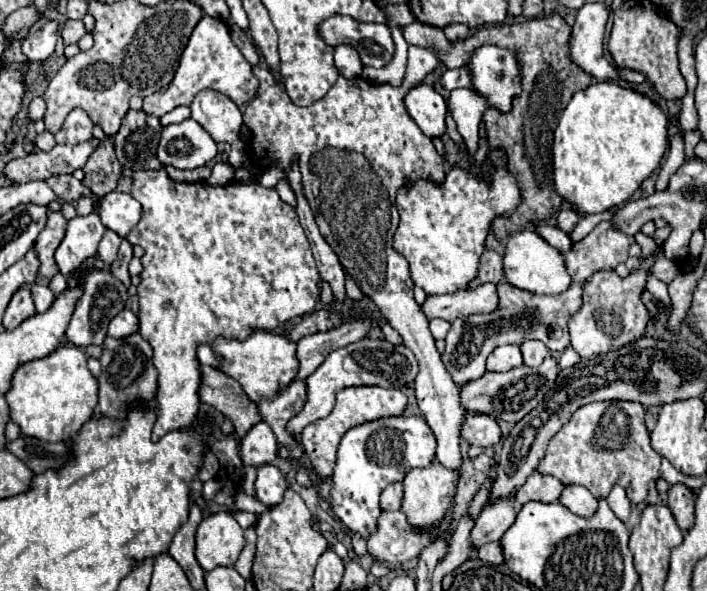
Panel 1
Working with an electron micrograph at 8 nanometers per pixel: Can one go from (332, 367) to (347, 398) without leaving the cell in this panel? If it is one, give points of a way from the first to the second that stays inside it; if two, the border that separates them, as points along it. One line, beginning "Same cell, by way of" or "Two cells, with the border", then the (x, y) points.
Two cells, with the border (305, 458), (304, 448), (302, 447), (303, 430), (309, 424), (329, 416), (335, 407), (336, 395), (343, 388), (373, 385), (390, 389), (402, 389)

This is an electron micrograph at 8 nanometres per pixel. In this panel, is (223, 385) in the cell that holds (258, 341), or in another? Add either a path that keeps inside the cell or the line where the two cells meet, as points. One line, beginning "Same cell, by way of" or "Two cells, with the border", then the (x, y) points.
Two cells, with the border (216, 367), (219, 372), (223, 372), (223, 374), (237, 380), (243, 387), (247, 398), (251, 402), (256, 403)

